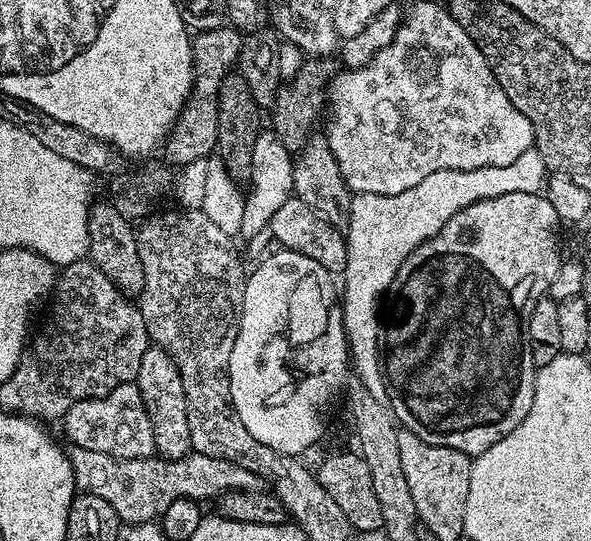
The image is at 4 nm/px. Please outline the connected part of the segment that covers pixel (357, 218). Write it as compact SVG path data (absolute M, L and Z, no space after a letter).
M534 148L523 152L523 156L519 156L519 160L515 160L515 164L507 164L503 168L440 170L419 180L419 184L415 184L415 188L407 188L407 192L399 192L395 196L353 194L351 216L345 234L345 243L349 246L343 275L345 290L343 286L339 294L339 301L345 325L345 337L349 340L349 357L355 367L356 377L360 378L363 384L367 384L367 392L371 392L371 396L385 398L385 381L381 375L381 323L383 318L379 311L383 306L382 299L388 295L389 286L395 280L403 260L407 260L407 256L411 256L411 252L415 252L415 248L419 248L424 242L435 237L443 228L443 224L447 224L447 220L451 220L451 216L455 216L455 212L467 208L479 200L505 196L507 192L538 193L546 181L547 171L543 164L543 156Z

